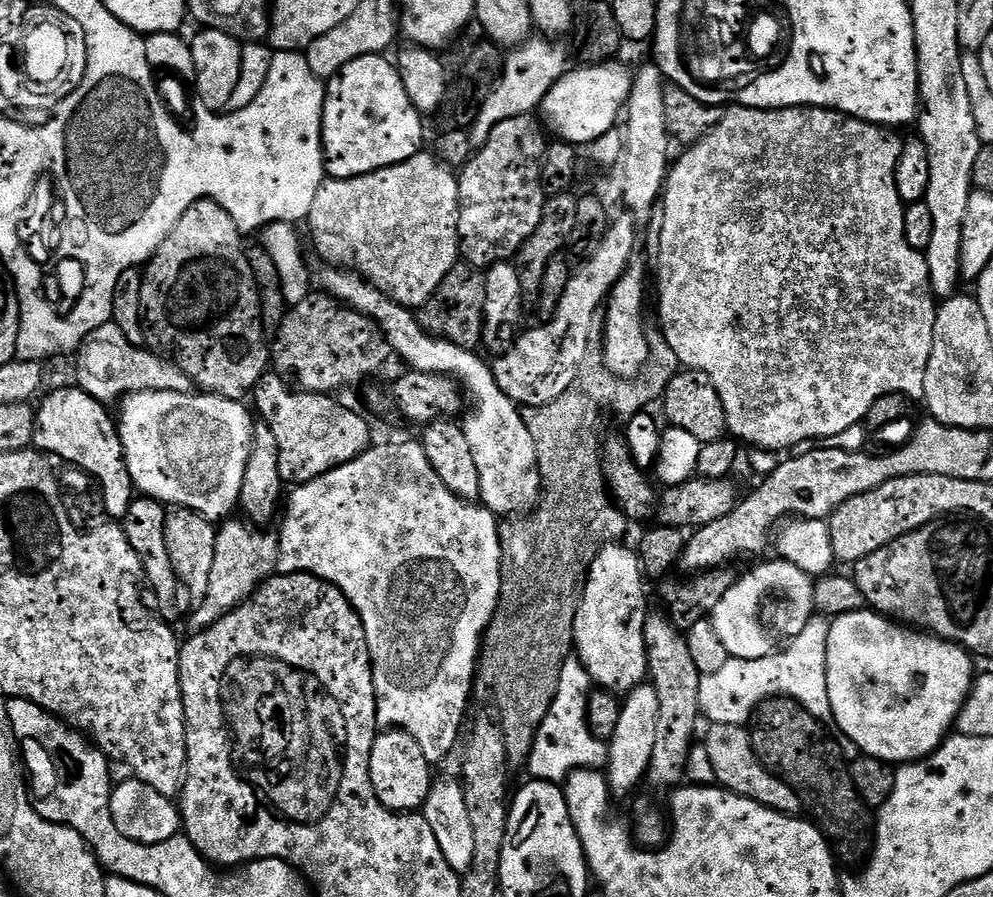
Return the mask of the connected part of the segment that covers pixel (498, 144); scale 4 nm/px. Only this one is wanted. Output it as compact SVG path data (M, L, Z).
M525 114L506 118L502 122L498 122L498 126L494 126L494 130L488 135L488 141L475 149L474 155L459 173L460 217L458 218L458 234L460 235L460 255L467 263L473 264L475 268L487 270L494 264L511 261L516 253L519 252L520 247L526 242L526 238L530 238L530 234L534 234L534 230L538 230L538 222L542 222L542 210L546 199L540 185L540 160L544 157L544 149L546 147L544 136L546 137L545 129L535 115Z

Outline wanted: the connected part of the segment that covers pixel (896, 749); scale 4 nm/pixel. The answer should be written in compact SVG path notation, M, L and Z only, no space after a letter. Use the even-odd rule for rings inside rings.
M861 610L835 617L831 621L831 625L828 649L826 650L826 686L830 694L830 706L832 707L832 719L835 727L840 727L844 731L845 738L853 740L860 747L859 751L863 755L886 760L893 766L903 766L914 760L922 760L925 756L935 752L944 743L949 733L953 731L956 715L960 712L960 707L964 704L969 689L972 688L974 679L973 657L965 652L960 645L952 643L951 640L941 640L940 637L933 636L923 630L913 630L911 627L901 626L887 616L881 616L875 610Z

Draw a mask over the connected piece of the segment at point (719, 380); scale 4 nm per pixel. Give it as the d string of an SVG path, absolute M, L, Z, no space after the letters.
M732 106L732 107L729 107L729 108L728 108L728 109L727 109L727 111L725 111L725 114L724 114L724 117L723 117L723 118L722 118L722 120L721 120L721 121L720 121L720 122L718 122L718 124L717 124L717 125L716 125L716 126L714 126L714 127L713 127L713 128L712 128L712 129L710 129L710 130L709 130L709 131L708 131L708 133L707 133L707 134L706 134L706 135L705 135L705 136L704 136L704 137L703 137L703 138L701 138L701 139L700 139L700 140L699 140L699 141L697 141L697 142L696 142L696 143L695 143L695 144L693 144L693 145L691 145L691 146L688 146L688 147L685 147L685 148L684 148L684 149L683 149L683 151L684 151L684 153L682 153L682 154L681 154L681 156L680 156L680 157L678 157L678 158L677 158L677 160L676 160L676 157L675 157L675 160L674 160L674 163L673 163L673 164L672 164L672 165L671 165L671 167L669 167L669 169L668 169L668 178L667 178L667 180L665 180L665 182L664 182L664 190L663 190L663 193L662 193L662 208L663 208L663 204L664 204L664 217L662 217L662 218L661 218L661 220L660 220L660 253L658 253L658 254L657 254L657 256L656 256L656 276L657 276L657 278L658 278L658 279L660 279L660 320L661 320L661 324L660 324L660 328L661 328L661 329L660 329L660 328L659 328L659 331L660 331L660 332L661 332L661 333L662 333L662 335L663 335L663 337L664 337L664 341L665 341L665 342L667 342L667 343L668 343L668 345L669 345L669 346L670 346L670 350L671 350L671 351L672 351L672 353L673 353L673 354L674 354L674 355L676 355L676 358L677 358L677 361L679 361L679 363L680 363L680 364L681 364L681 365L683 365L683 367L684 367L684 368L685 368L685 369L688 369L688 370L695 370L695 371L698 371L698 372L705 372L705 373L706 373L706 374L707 374L707 376L708 376L708 377L709 377L709 378L710 378L710 382L714 382L714 390L718 390L718 398L722 398L722 406L723 406L723 407L724 407L724 409L725 409L725 410L726 410L726 422L727 422L727 423L728 423L728 432L729 432L729 433L731 433L731 435L732 435L732 436L733 436L733 437L735 437L735 439L736 439L736 440L737 440L737 441L740 441L740 442L743 442L743 440L745 440L745 442L746 442L746 443L748 443L748 446L751 446L751 447L752 447L752 448L753 448L753 449L767 449L767 450L768 450L768 451L769 451L769 452L772 452L772 453L775 453L775 454L776 454L776 453L779 453L779 452L780 452L780 450L779 450L779 448L792 448L792 447L794 447L794 446L795 446L795 444L804 444L804 443L806 443L806 442L807 442L807 440L816 440L816 441L812 441L812 442L824 442L824 441L827 441L827 440L824 440L824 439L826 439L826 438L827 438L827 436L840 436L840 435L842 435L842 434L843 434L843 432L848 432L848 431L850 431L850 430L851 430L851 428L852 428L852 427L854 427L854 426L855 426L855 424L856 424L856 423L858 423L858 422L859 422L859 420L860 420L860 423L861 423L861 421L863 421L863 420L864 420L864 419L865 419L865 417L867 417L867 414L868 414L868 411L869 411L869 410L870 410L870 406L871 406L871 405L872 405L872 404L873 404L873 402L875 402L875 400L877 400L877 399L878 399L878 398L882 398L882 397L883 397L883 396L888 396L888 395L889 395L889 394L890 394L890 393L891 393L891 392L899 392L899 393L900 393L900 395L901 395L901 396L907 396L907 397L908 397L908 399L909 399L909 401L912 401L912 402L916 402L916 400L917 400L917 402L920 402L920 401L923 401L923 399L924 399L924 383L925 383L925 382L926 382L926 366L927 366L927 365L928 365L928 363L929 363L929 362L930 362L930 350L931 350L931 349L932 349L932 347L933 347L933 346L934 346L934 322L935 322L935 321L936 321L936 310L937 310L937 307L938 307L938 300L937 300L937 297L936 297L936 296L935 296L935 295L934 295L934 293L933 293L933 291L932 291L932 283L931 283L931 282L930 282L930 274L929 274L929 273L928 273L928 258L927 258L927 255L925 255L925 253L923 253L923 252L919 252L919 251L918 251L918 250L914 250L914 246L910 246L910 242L906 242L906 238L905 238L905 237L904 237L904 210L905 210L905 207L906 207L906 205L905 205L905 203L904 203L904 201L903 201L903 200L901 200L901 199L900 199L900 195L899 195L899 194L898 194L898 186L897 186L897 185L896 185L896 183L895 183L895 182L894 182L894 174L895 174L895 173L896 173L896 167L897 167L897 166L898 166L898 158L899 158L899 157L900 157L900 146L901 146L901 143L902 143L902 140L901 140L901 137L899 137L899 138L898 138L898 137L896 137L896 136L899 136L899 135L897 135L897 133L896 133L896 132L895 132L895 131L893 131L893 129L891 129L891 128L886 128L886 127L884 127L884 125L883 125L883 124L871 124L871 123L870 123L870 122L866 122L866 121L865 121L865 120L859 120L859 119L858 119L858 118L854 118L854 117L853 117L853 116L848 116L848 115L847 115L847 114L846 114L846 113L844 113L844 112L836 112L836 111L835 111L835 110L833 110L833 109L832 109L832 108L814 108L814 107L811 107L811 106L797 106L797 107L794 107L794 108L741 108L741 107L739 107L739 106Z

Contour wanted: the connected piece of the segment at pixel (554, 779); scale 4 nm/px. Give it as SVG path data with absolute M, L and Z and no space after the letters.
M570 658L564 663L558 678L558 694L554 694L554 702L550 702L550 710L546 718L542 718L542 726L538 726L534 746L528 755L526 771L531 779L560 784L574 770L599 769L607 761L608 744L592 733L592 727L588 725L588 695L593 691L590 674L580 659Z

